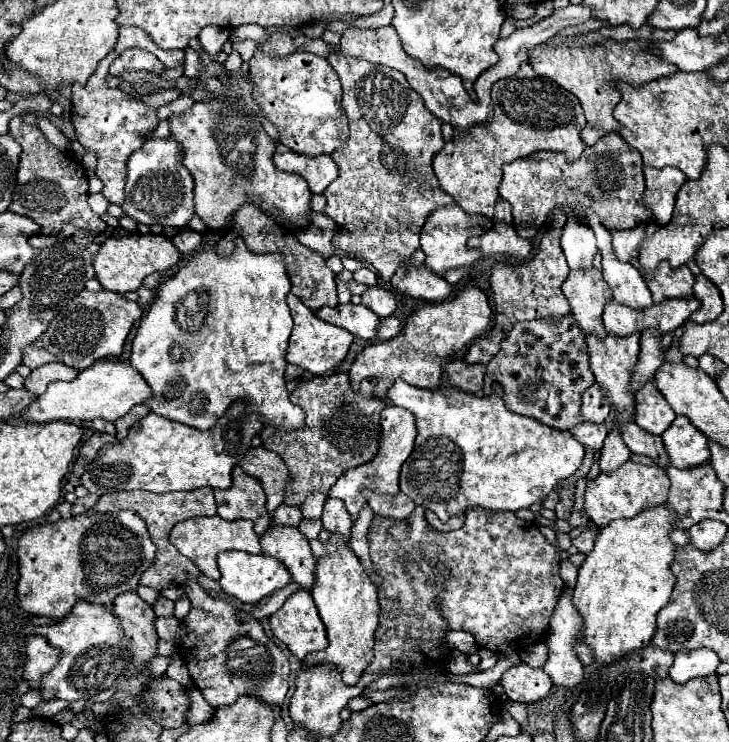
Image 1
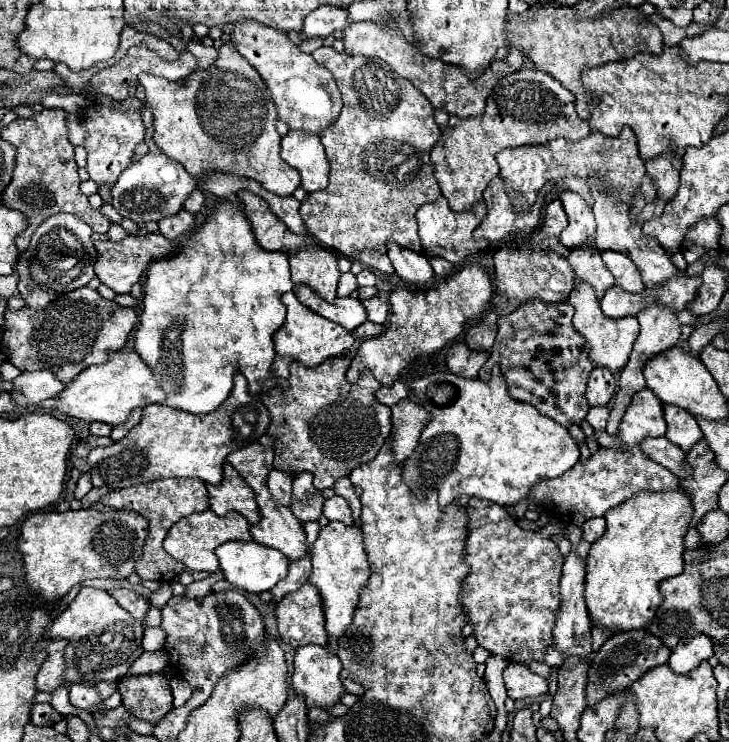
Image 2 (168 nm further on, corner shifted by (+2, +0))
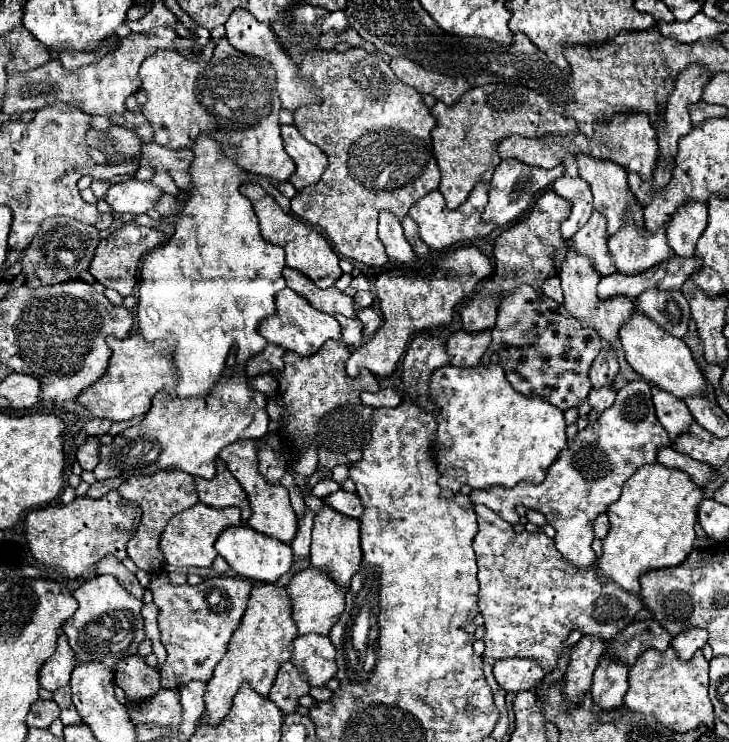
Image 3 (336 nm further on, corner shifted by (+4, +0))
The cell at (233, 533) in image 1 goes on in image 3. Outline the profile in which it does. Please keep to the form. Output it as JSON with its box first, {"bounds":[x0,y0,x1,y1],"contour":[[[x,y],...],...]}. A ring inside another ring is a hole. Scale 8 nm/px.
{"bounds":[159,502,241,568],"contour":[[[197,502],[195,506],[183,510],[181,514],[173,516],[167,524],[167,528],[161,534],[159,540],[159,548],[165,556],[167,564],[173,566],[201,566],[201,568],[209,568],[211,562],[215,560],[215,540],[219,538],[219,534],[229,528],[229,526],[239,526],[241,524],[241,516],[239,510],[235,506],[231,508],[209,508],[203,502]]]}

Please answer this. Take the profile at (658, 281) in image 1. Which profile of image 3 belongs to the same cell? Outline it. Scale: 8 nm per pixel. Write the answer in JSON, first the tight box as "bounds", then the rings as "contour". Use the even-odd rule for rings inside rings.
{"bounds":[575,154,643,236],"contour":[[[577,154],[575,160],[577,160],[577,166],[579,166],[579,176],[585,178],[591,186],[591,192],[593,192],[593,198],[595,198],[595,208],[607,218],[609,236],[613,236],[615,230],[619,230],[623,226],[625,212],[631,212],[639,224],[643,222],[643,206],[639,206],[633,200],[633,194],[629,192],[627,172],[619,164],[615,164],[611,160],[599,160],[599,158],[593,158],[593,156],[587,156],[587,154]]]}

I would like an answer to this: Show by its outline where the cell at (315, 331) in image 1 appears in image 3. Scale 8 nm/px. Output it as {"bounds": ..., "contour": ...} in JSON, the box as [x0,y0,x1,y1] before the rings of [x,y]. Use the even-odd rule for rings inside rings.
{"bounds":[259,288,341,356],"contour":[[[283,288],[275,296],[275,306],[277,312],[259,324],[259,334],[267,338],[273,344],[283,346],[285,350],[297,352],[299,356],[311,356],[315,354],[327,340],[341,340],[341,330],[339,324],[333,316],[313,308],[303,296],[293,292],[291,288]]]}

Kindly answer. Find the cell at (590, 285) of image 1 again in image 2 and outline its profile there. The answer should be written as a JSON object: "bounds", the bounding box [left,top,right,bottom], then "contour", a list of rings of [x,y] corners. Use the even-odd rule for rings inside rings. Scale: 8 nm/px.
{"bounds":[569,242,615,300],"contour":[[[593,242],[571,250],[569,264],[571,264],[573,272],[575,272],[575,280],[577,282],[587,282],[589,286],[593,286],[599,300],[603,298],[605,290],[615,284],[613,274],[603,264],[601,252],[595,248]]]}

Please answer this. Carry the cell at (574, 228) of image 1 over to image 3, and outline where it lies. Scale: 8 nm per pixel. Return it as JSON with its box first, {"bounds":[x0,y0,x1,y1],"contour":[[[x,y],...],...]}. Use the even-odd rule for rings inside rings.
{"bounds":[553,176,593,240],"contour":[[[561,176],[553,182],[553,190],[571,202],[571,214],[567,220],[561,222],[561,234],[569,240],[589,220],[593,210],[593,196],[589,184],[581,176]]]}

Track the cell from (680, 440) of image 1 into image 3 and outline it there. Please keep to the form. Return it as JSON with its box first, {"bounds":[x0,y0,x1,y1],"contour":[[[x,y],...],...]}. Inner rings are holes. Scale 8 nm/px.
{"bounds":[651,386,693,440],"contour":[[[657,386],[651,388],[651,394],[653,394],[653,404],[655,404],[655,410],[657,410],[657,418],[659,418],[661,426],[667,430],[671,440],[675,440],[679,434],[689,430],[689,424],[693,422],[693,416],[689,414],[689,408],[681,398],[671,396],[669,392],[665,392]]]}

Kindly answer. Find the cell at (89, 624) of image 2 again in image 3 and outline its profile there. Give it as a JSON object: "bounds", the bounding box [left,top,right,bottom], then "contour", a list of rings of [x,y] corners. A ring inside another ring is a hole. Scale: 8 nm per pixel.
{"bounds":[63,576,145,668],"contour":[[[95,576],[87,580],[73,592],[75,600],[79,602],[77,612],[65,622],[63,630],[69,638],[69,644],[75,652],[75,662],[101,662],[107,668],[115,668],[115,664],[127,656],[137,654],[137,646],[145,640],[143,632],[143,616],[141,606],[143,602],[131,598],[131,594],[117,582],[113,576]]]}

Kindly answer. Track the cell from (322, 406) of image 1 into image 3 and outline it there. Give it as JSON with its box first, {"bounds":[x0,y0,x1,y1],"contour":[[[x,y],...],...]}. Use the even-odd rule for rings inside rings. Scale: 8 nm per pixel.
{"bounds":[279,342,377,478],"contour":[[[325,342],[325,346],[311,358],[301,358],[299,354],[285,352],[285,368],[279,374],[281,394],[279,402],[285,408],[279,424],[281,436],[289,446],[303,450],[307,442],[319,450],[319,468],[325,470],[325,478],[331,476],[333,466],[353,464],[361,458],[361,448],[369,442],[371,434],[371,414],[373,408],[361,404],[359,394],[363,390],[377,392],[377,378],[363,370],[359,378],[349,378],[345,374],[345,362],[351,356],[345,342]]]}

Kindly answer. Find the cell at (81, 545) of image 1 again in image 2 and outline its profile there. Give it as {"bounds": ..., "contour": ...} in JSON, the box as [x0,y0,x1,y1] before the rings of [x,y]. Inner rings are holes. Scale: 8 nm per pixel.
{"bounds":[19,502,149,600],"contour":[[[97,502],[87,510],[67,510],[67,512],[37,512],[29,516],[21,526],[19,552],[25,564],[25,582],[45,600],[61,600],[75,584],[93,578],[115,578],[123,580],[135,572],[135,562],[143,556],[143,544],[147,538],[149,522],[131,510],[113,510]]]}

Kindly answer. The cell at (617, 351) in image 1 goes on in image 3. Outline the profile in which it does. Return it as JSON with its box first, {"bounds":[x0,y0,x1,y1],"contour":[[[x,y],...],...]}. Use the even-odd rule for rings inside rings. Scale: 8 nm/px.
{"bounds":[555,240,633,344],"contour":[[[569,240],[567,242],[567,250],[565,250],[565,262],[559,262],[555,260],[555,268],[557,268],[557,276],[561,280],[561,288],[563,288],[563,296],[565,296],[565,302],[563,306],[583,322],[583,326],[587,328],[595,328],[599,332],[599,336],[613,344],[617,340],[617,334],[619,334],[619,328],[627,322],[627,318],[631,316],[633,312],[633,300],[631,298],[625,298],[625,296],[613,296],[613,298],[607,298],[607,300],[601,300],[597,296],[597,282],[601,280],[601,276],[597,274],[597,270],[593,270],[593,262],[589,262],[589,258],[585,258],[583,254],[575,254],[573,246],[569,246]]]}

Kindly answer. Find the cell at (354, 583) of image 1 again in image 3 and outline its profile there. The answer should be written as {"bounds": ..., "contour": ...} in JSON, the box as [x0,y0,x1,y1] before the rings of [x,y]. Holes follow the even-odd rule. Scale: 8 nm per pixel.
{"bounds":[311,506,363,588],"contour":[[[321,506],[315,514],[313,524],[313,542],[311,542],[311,566],[325,570],[339,586],[349,588],[353,574],[359,570],[363,552],[359,546],[359,520],[345,518],[345,514],[337,514],[331,506]]]}

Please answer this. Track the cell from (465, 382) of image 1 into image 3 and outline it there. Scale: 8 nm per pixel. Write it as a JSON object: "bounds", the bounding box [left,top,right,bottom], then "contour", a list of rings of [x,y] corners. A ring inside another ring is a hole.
{"bounds":[447,330,491,366],"contour":[[[457,330],[447,340],[447,354],[453,366],[477,366],[487,346],[491,344],[491,332],[483,330],[481,334],[469,334],[465,330]]]}

